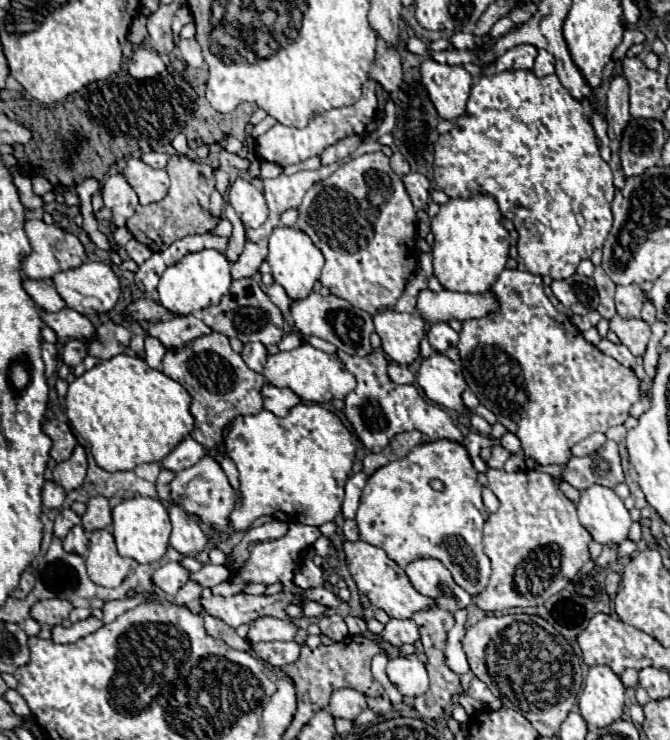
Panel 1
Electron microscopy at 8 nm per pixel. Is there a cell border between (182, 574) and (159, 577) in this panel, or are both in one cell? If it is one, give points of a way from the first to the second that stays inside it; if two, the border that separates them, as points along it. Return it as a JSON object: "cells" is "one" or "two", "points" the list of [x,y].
{"cells":"one","points":[[171,571]]}

